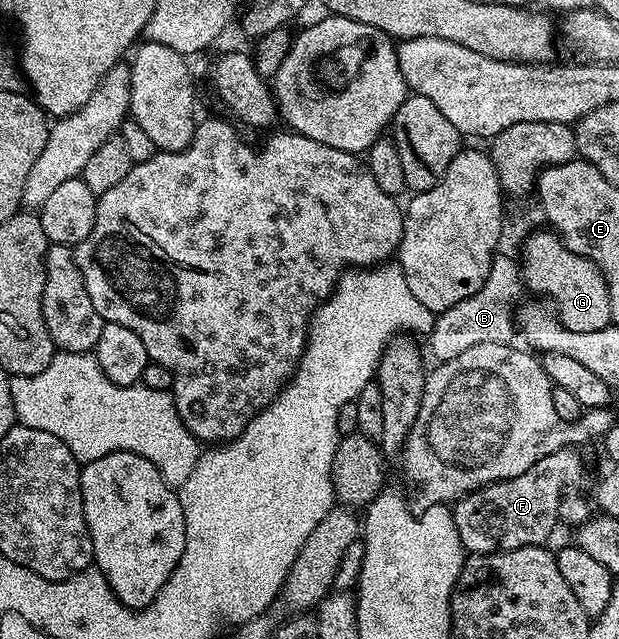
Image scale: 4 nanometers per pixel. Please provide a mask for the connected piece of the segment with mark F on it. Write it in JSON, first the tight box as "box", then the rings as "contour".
{"box":[452,448,585,555],"contour":[[[574,448],[556,450],[531,465],[519,477],[489,483],[464,498],[456,500],[452,508],[453,520],[459,532],[460,543],[468,554],[490,555],[497,551],[514,551],[517,548],[538,547],[546,544],[555,525],[558,526],[559,505],[570,491],[581,489],[585,479],[585,463]]]}

